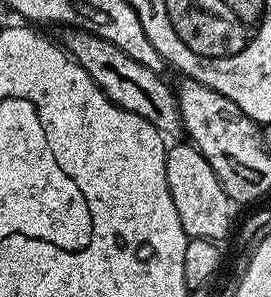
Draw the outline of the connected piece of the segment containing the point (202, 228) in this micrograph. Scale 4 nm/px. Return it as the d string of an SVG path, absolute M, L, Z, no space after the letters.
M183 142L166 149L166 173L168 174L168 190L172 194L172 202L176 202L176 214L180 214L180 226L184 226L187 237L191 240L212 240L222 242L226 236L226 192L220 186L212 166L199 154L198 149L189 142Z

